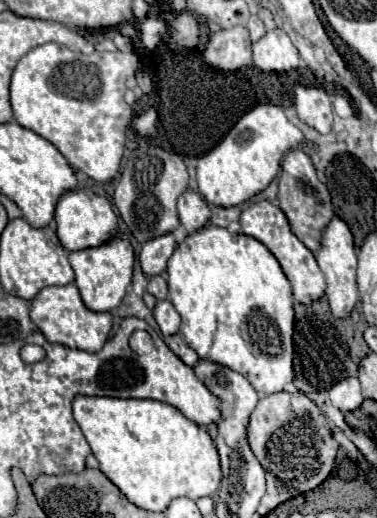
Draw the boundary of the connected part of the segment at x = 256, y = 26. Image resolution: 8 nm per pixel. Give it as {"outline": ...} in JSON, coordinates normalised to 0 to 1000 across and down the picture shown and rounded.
{"outline":[[[666,31],[655,54],[660,54],[660,62],[666,62],[666,77],[671,77],[671,81],[687,77],[687,73],[703,66],[703,50],[698,50],[698,42],[687,39],[687,31]]]}

